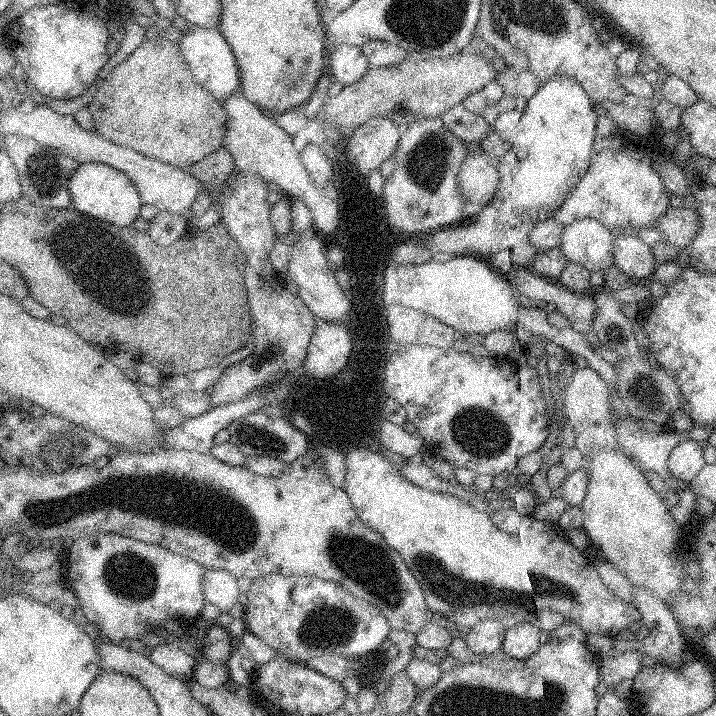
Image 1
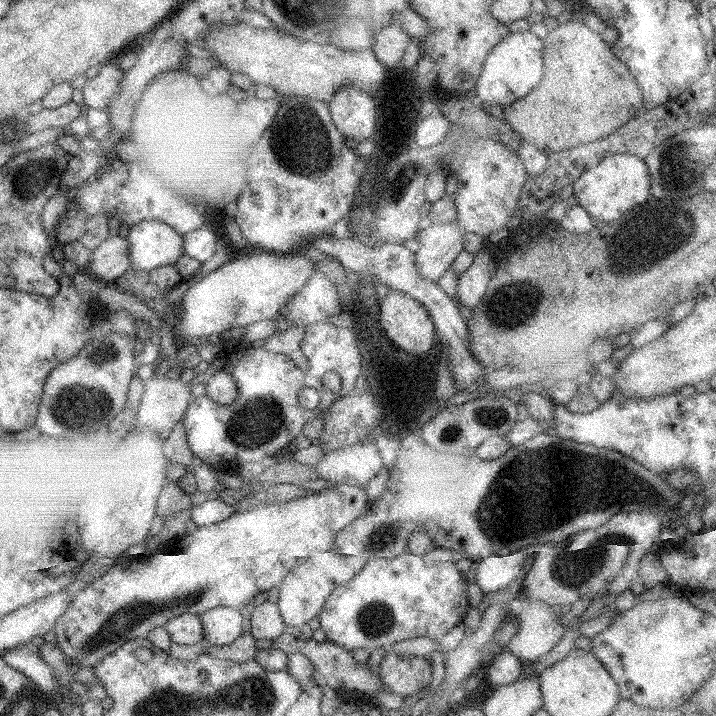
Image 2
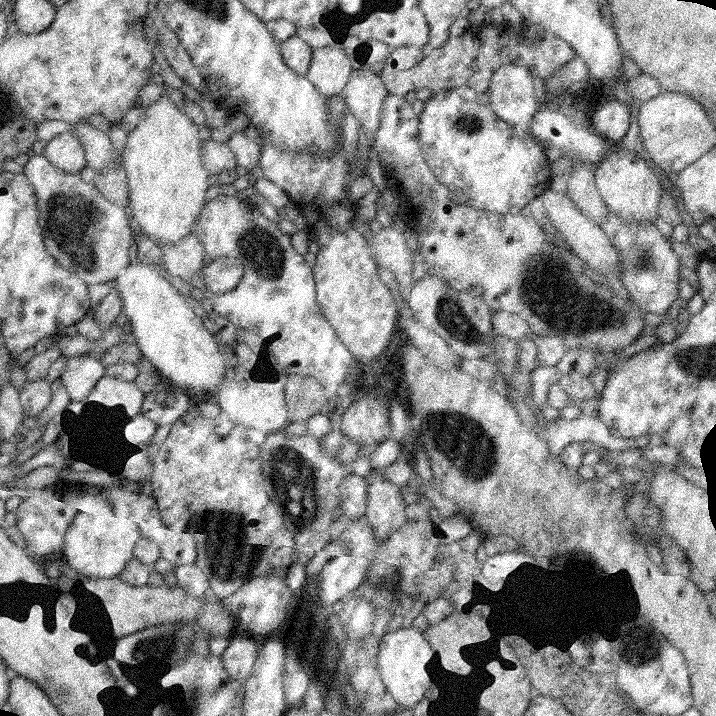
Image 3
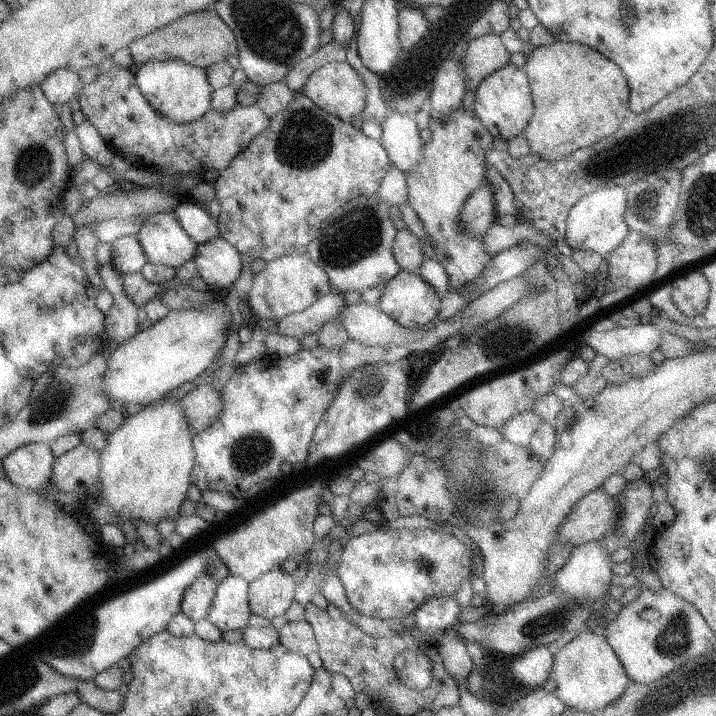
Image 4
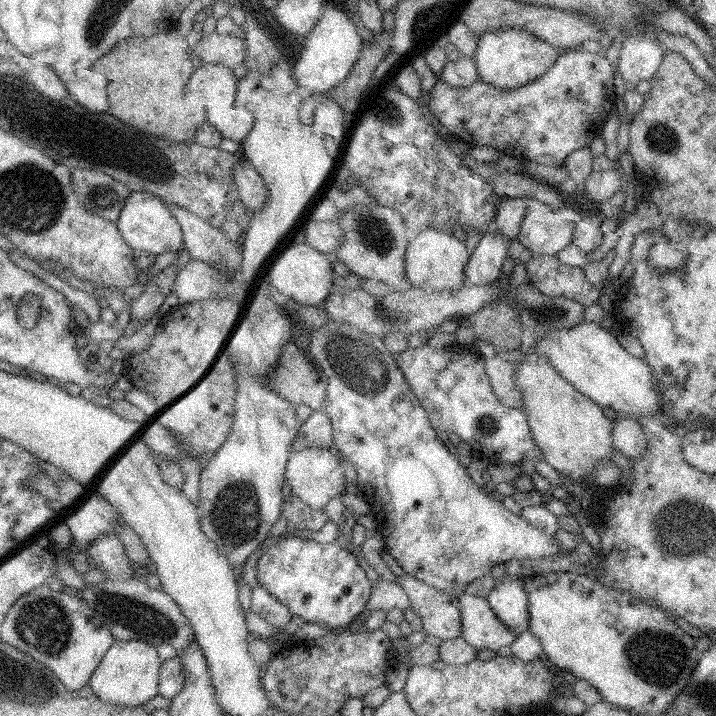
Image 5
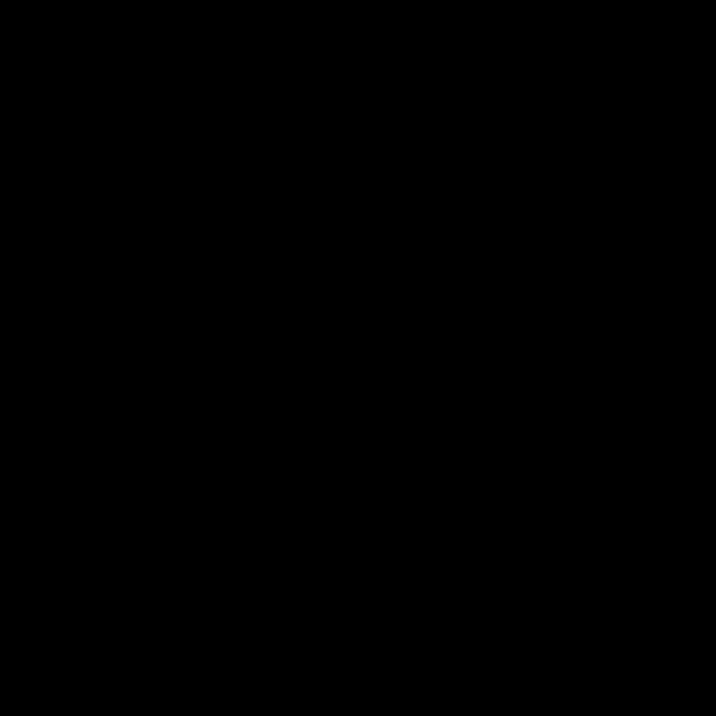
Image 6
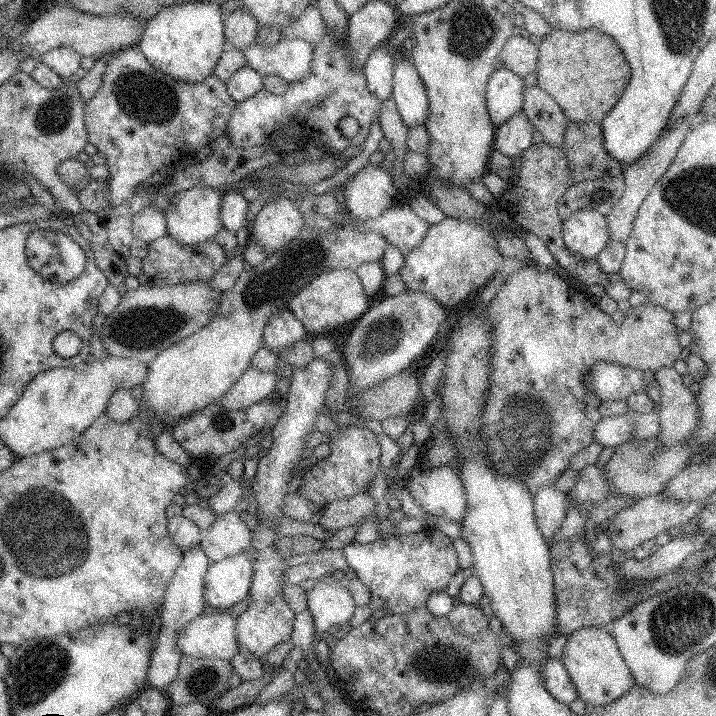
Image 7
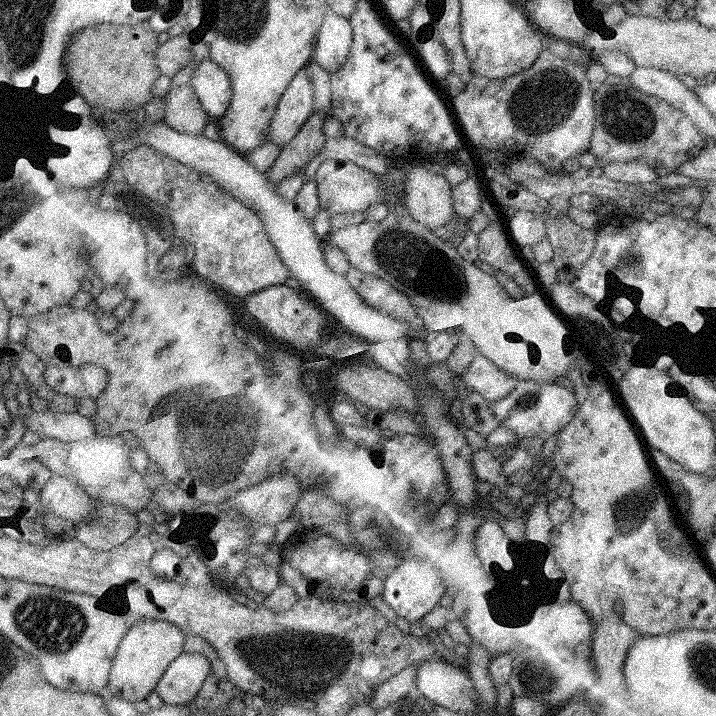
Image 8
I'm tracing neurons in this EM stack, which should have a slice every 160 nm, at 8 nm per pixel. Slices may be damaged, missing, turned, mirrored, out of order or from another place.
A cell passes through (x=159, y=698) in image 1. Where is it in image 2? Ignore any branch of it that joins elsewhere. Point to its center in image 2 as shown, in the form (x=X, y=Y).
(x=510, y=705)

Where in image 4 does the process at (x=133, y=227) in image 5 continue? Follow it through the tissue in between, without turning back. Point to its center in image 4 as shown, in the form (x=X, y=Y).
(x=594, y=223)

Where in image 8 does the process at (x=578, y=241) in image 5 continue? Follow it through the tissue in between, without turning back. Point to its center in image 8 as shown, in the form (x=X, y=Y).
(x=528, y=228)

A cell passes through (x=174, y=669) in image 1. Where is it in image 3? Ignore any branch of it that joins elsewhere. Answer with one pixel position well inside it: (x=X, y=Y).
(x=628, y=186)

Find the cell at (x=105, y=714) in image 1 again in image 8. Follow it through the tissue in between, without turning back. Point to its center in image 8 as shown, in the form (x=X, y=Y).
(x=151, y=646)

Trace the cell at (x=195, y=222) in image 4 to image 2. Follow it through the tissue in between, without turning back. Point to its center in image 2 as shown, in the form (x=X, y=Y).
(x=133, y=193)

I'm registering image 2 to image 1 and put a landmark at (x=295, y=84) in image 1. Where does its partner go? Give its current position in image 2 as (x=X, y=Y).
(x=436, y=73)

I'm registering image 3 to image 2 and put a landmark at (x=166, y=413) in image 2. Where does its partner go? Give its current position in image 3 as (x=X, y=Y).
(x=172, y=235)

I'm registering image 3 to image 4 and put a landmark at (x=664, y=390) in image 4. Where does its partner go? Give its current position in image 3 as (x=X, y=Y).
(x=662, y=417)

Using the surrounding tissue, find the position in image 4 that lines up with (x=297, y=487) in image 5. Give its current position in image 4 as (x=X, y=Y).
(x=415, y=470)

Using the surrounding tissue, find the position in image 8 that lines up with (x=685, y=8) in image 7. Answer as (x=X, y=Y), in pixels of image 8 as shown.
(x=17, y=4)

